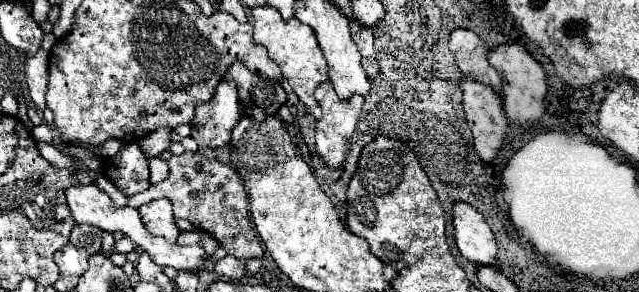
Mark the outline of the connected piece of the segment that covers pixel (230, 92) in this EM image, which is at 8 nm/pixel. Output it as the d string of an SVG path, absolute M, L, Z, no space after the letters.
M223 79L211 101L199 103L191 123L191 137L199 147L223 147L231 139L231 131L241 117L237 87L231 79Z

